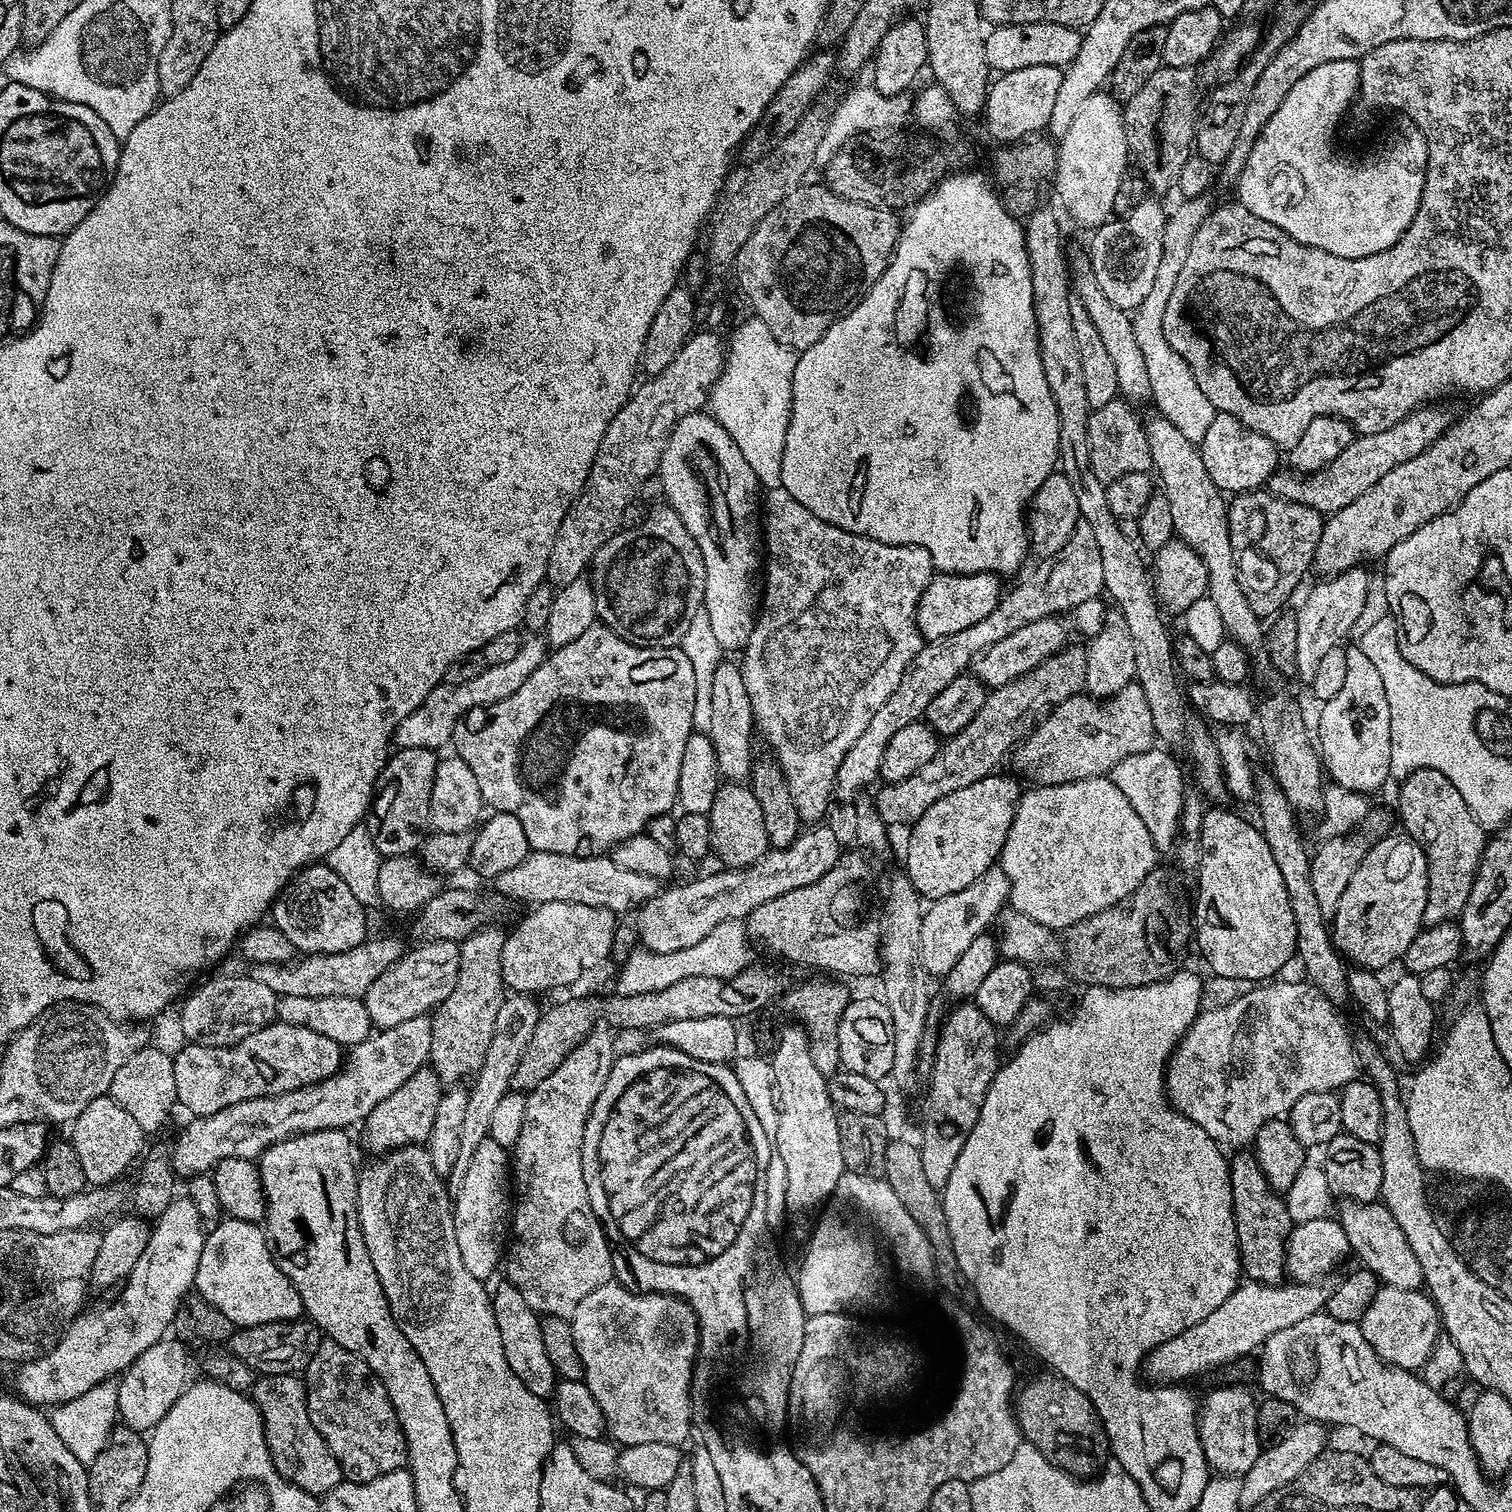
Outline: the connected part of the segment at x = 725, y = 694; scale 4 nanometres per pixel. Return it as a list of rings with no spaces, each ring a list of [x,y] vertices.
[[[721,662],[713,670],[711,687],[710,728],[706,735],[716,751],[718,770],[721,777],[728,782],[744,782],[752,775],[752,736],[754,737],[754,721],[750,694],[746,694],[746,682],[742,682],[739,663]]]

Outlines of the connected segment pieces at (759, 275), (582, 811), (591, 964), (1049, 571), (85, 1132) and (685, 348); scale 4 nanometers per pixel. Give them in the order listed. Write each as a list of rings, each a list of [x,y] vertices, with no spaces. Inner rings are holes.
[[[805,182],[786,194],[786,198],[758,222],[736,255],[734,275],[740,283],[741,294],[752,307],[751,315],[766,322],[770,334],[789,349],[803,350],[818,342],[828,325],[840,319],[884,273],[902,227],[901,217],[896,216],[899,215],[891,208],[857,204],[842,198],[820,182]]]
[[[597,622],[591,624],[582,634],[578,634],[578,638],[574,638],[566,646],[549,651],[542,666],[538,666],[538,670],[534,670],[534,674],[530,674],[530,678],[526,678],[526,682],[522,682],[522,686],[514,690],[510,698],[502,698],[502,702],[491,704],[486,710],[475,708],[467,719],[459,720],[452,727],[450,744],[451,747],[456,747],[453,748],[455,755],[459,756],[462,762],[466,762],[470,770],[474,770],[474,778],[478,780],[478,790],[485,805],[489,809],[514,814],[514,818],[518,818],[522,830],[526,832],[526,842],[531,851],[567,856],[608,854],[626,838],[641,835],[647,829],[650,818],[669,815],[677,807],[678,769],[682,766],[682,753],[686,750],[686,742],[694,731],[694,686],[694,668],[679,646],[639,648]]]
[[[546,902],[537,904],[532,912],[513,932],[504,938],[500,951],[500,979],[513,993],[537,994],[551,988],[564,988],[572,984],[583,972],[599,966],[612,954],[612,939],[616,933],[617,917],[610,910],[598,906],[582,906],[578,902]]]
[[[1083,518],[1076,523],[1074,534],[1070,534],[1070,542],[1058,550],[1058,554],[1043,557],[1040,564],[1025,580],[1020,580],[1016,588],[1003,593],[998,606],[982,618],[982,622],[974,622],[974,626],[966,626],[966,630],[958,630],[958,634],[946,634],[946,638],[929,640],[918,650],[916,657],[908,664],[902,674],[902,682],[894,686],[894,694],[874,710],[874,718],[870,718],[870,726],[862,730],[858,742],[850,746],[846,758],[842,758],[842,766],[836,771],[835,799],[851,801],[859,797],[864,787],[879,777],[882,766],[882,754],[886,750],[886,742],[894,738],[902,726],[917,723],[923,717],[926,706],[930,706],[930,698],[934,698],[956,676],[965,671],[964,668],[973,663],[976,657],[983,654],[994,642],[1006,638],[1006,634],[1014,634],[1014,630],[1022,630],[1030,622],[1044,620],[1047,616],[1057,617],[1065,614],[1082,602],[1099,597],[1104,592],[1102,578],[1102,554],[1094,530],[1090,530],[1090,522]]]
[[[111,1095],[99,1096],[78,1114],[78,1118],[71,1121],[72,1136],[70,1143],[82,1162],[82,1171],[86,1173],[88,1184],[92,1186],[112,1186],[116,1179],[131,1166],[141,1159],[145,1151],[146,1134],[138,1122],[134,1122],[131,1114],[126,1114],[118,1102],[112,1100]],[[141,1151],[141,1152],[140,1152]]]
[[[694,332],[693,338],[685,345],[677,347],[671,356],[672,361],[660,373],[657,371],[649,375],[646,379],[649,380],[641,388],[639,385],[633,391],[628,401],[618,410],[616,417],[606,426],[602,434],[602,442],[598,446],[598,454],[590,466],[586,482],[568,508],[566,518],[562,518],[562,526],[558,526],[554,546],[550,546],[546,577],[549,585],[565,588],[567,584],[583,577],[589,571],[592,561],[596,558],[596,552],[603,544],[607,544],[609,538],[615,536],[620,528],[622,510],[626,510],[628,503],[637,499],[640,487],[657,475],[662,450],[666,446],[668,436],[672,433],[672,427],[680,420],[680,417],[691,412],[699,412],[709,403],[710,389],[724,368],[724,361],[720,359],[720,345],[717,344],[715,336],[700,336]]]

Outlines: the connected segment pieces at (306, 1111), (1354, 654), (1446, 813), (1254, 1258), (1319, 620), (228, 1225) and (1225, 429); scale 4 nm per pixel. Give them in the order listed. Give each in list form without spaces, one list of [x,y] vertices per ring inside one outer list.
[[[427,1015],[410,1018],[410,1022],[398,1022],[398,1026],[373,1031],[367,1040],[351,1045],[347,1049],[346,1059],[341,1063],[339,1072],[324,1080],[284,1090],[288,1092],[280,1092],[277,1096],[269,1094],[246,1102],[238,1102],[226,1110],[218,1110],[218,1114],[213,1116],[197,1116],[189,1119],[189,1124],[177,1134],[176,1144],[171,1145],[173,1170],[180,1178],[197,1176],[199,1172],[211,1173],[216,1164],[226,1158],[259,1161],[260,1155],[267,1148],[291,1136],[301,1136],[307,1132],[331,1128],[348,1130],[351,1129],[351,1124],[363,1125],[370,1110],[374,1110],[374,1106],[378,1106],[382,1098],[390,1098],[390,1094],[394,1094],[394,1090],[398,1090],[398,1086],[402,1086],[402,1082],[406,1082],[410,1074],[425,1067],[431,1033],[432,1024]]]
[[[1358,646],[1345,647],[1344,653],[1346,654],[1346,686],[1342,693],[1342,701],[1344,700],[1345,714],[1348,716],[1380,716],[1380,724],[1320,724],[1317,728],[1315,725],[1314,732],[1318,737],[1318,751],[1322,757],[1323,767],[1326,769],[1331,781],[1341,784],[1352,792],[1373,794],[1372,792],[1378,791],[1384,783],[1389,783],[1390,780],[1390,702],[1386,702],[1386,686],[1382,686],[1382,674],[1378,674],[1378,666],[1374,666],[1374,662],[1370,662],[1370,658],[1366,658],[1366,654],[1362,654],[1362,650]]]
[[[1414,770],[1399,785],[1400,797],[1395,811],[1404,823],[1403,831],[1424,851],[1428,863],[1428,889],[1423,927],[1455,921],[1470,898],[1470,886],[1478,874],[1484,847],[1488,844],[1486,829],[1470,814],[1470,806],[1462,802],[1458,786],[1438,770]]]
[[[1237,1151],[1231,1157],[1228,1173],[1236,1241],[1240,1251],[1240,1267],[1243,1275],[1257,1284],[1281,1283],[1286,1276],[1288,1235],[1294,1227],[1284,1205],[1284,1197],[1272,1189],[1266,1174],[1262,1174],[1262,1166],[1258,1166],[1256,1157],[1251,1151]]]
[[[1357,566],[1340,572],[1337,576],[1321,579],[1321,584],[1314,585],[1309,590],[1308,597],[1301,602],[1300,608],[1295,609],[1298,622],[1298,662],[1295,675],[1301,676],[1305,685],[1311,686],[1314,682],[1314,674],[1318,671],[1318,665],[1322,663],[1326,650],[1337,647],[1341,643],[1340,639],[1352,632],[1358,614],[1362,614],[1370,583],[1368,570],[1367,567]]]
[[[231,1218],[221,1219],[213,1228],[216,1229],[213,1232],[211,1229],[205,1235],[202,1258],[198,1258],[198,1274],[194,1285],[198,1295],[218,1310],[222,1310],[222,1314],[226,1314],[226,1318],[230,1318],[233,1326],[245,1328],[266,1322],[301,1319],[304,1307],[294,1290],[294,1286],[286,1278],[286,1274],[282,1274],[282,1270],[278,1270],[272,1252],[268,1248],[265,1229],[260,1224],[251,1224],[245,1220]]]
[[[1225,412],[1216,415],[1214,422],[1210,422],[1210,430],[1206,430],[1206,438],[1200,440],[1198,447],[1202,466],[1206,466],[1206,474],[1214,478],[1214,486],[1218,486],[1225,494],[1259,489],[1271,481],[1278,468],[1276,444]]]

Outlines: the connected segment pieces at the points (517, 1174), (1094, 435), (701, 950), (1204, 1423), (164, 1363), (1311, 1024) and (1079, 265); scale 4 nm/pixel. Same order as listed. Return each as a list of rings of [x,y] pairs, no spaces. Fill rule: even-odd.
[[[599,1034],[586,1037],[535,1090],[527,1093],[522,1128],[510,1152],[510,1176],[514,1184],[516,1180],[516,1196],[514,1192],[511,1236],[506,1244],[502,1272],[508,1275],[505,1276],[507,1283],[514,1285],[518,1294],[526,1298],[526,1306],[541,1317],[557,1316],[571,1321],[578,1302],[613,1279],[614,1248],[600,1219],[592,1212],[582,1178],[582,1134],[586,1118],[598,1094],[602,1094],[602,1086],[606,1086],[613,1059],[612,1044],[606,1037]]]
[[[1117,398],[1106,402],[1106,406],[1093,408],[1088,416],[1088,445],[1090,466],[1097,478],[1108,485],[1122,474],[1151,473],[1153,471],[1150,442],[1144,433],[1142,420],[1132,413],[1133,405]]]
[[[735,920],[722,921],[697,945],[673,953],[676,960],[664,960],[664,964],[660,964],[660,960],[652,960],[652,980],[648,980],[648,972],[632,972],[632,964],[624,961],[618,968],[620,977],[616,980],[615,991],[622,996],[646,994],[647,992],[666,990],[666,986],[674,986],[674,982],[691,976],[713,976],[714,978],[736,976],[746,967],[744,944],[746,945],[745,929]]]
[[[1216,1388],[1205,1400],[1202,1400],[1198,1408],[1200,1445],[1209,1469],[1213,1473],[1240,1478],[1250,1470],[1250,1466],[1254,1466],[1254,1462],[1259,1458],[1262,1451],[1260,1435],[1256,1429],[1257,1403],[1257,1397],[1252,1397],[1244,1388]]]
[[[166,1336],[144,1351],[121,1375],[118,1386],[118,1412],[121,1423],[136,1432],[145,1433],[155,1428],[170,1406],[184,1391],[188,1379],[188,1356],[185,1343]]]
[[[1279,980],[1249,987],[1252,988],[1249,992],[1229,1004],[1205,1007],[1168,1059],[1166,1095],[1172,1107],[1202,1126],[1217,1144],[1232,1150],[1251,1145],[1258,1130],[1266,1122],[1287,1114],[1302,1094],[1336,1092],[1358,1076],[1354,1035],[1341,1009],[1311,982]]]
[[[1083,247],[1082,249],[1076,248],[1073,252],[1071,249],[1067,253],[1067,258],[1071,291],[1075,299],[1080,300],[1082,306],[1086,306],[1086,314],[1090,314],[1090,322],[1094,322],[1100,341],[1104,343],[1106,351],[1110,353],[1110,358],[1114,361],[1120,396],[1128,402],[1147,401],[1152,394],[1150,374],[1146,374],[1146,361],[1143,360],[1142,350],[1138,347],[1138,338],[1134,338],[1132,316],[1102,294],[1102,289],[1098,286],[1098,281],[1094,276],[1094,270],[1091,268],[1089,253]]]

